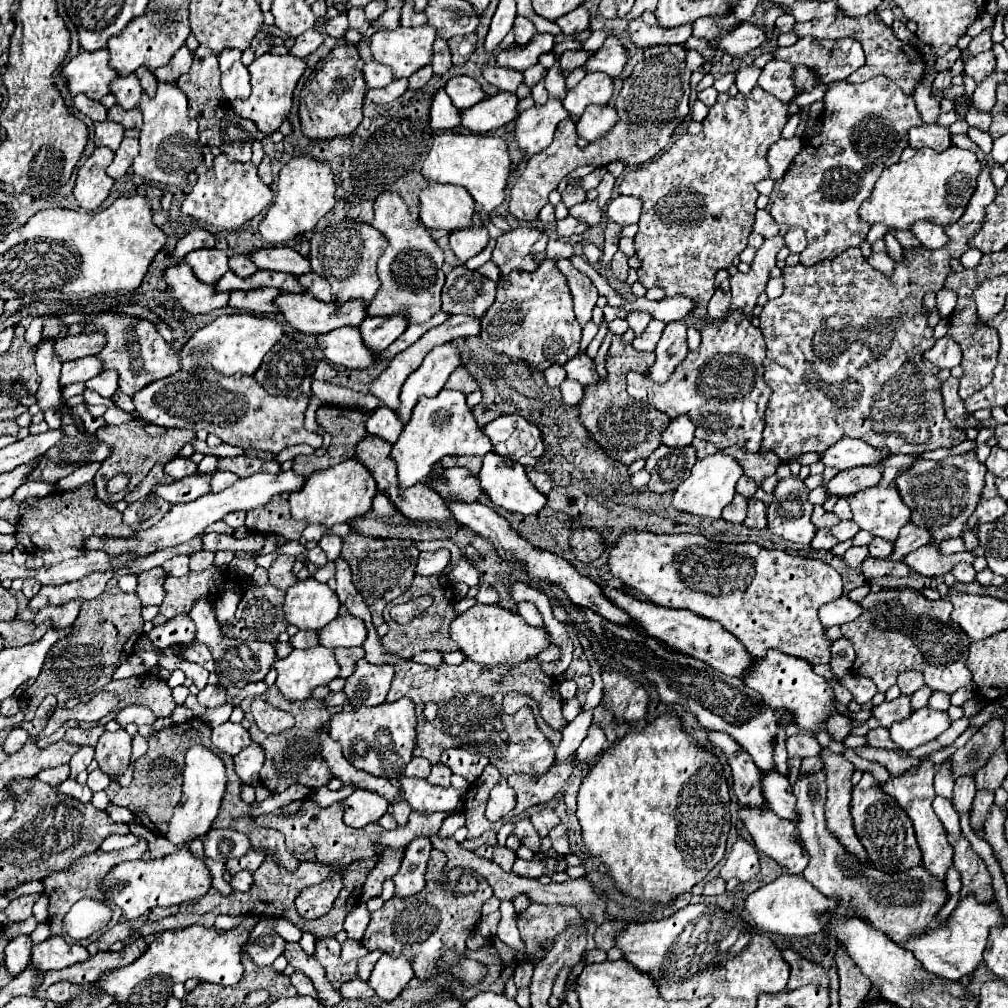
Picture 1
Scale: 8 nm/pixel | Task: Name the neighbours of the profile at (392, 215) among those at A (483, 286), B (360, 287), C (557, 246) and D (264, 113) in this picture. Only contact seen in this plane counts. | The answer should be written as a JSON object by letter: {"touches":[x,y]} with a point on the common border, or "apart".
{"A":{"touches":[442,289]},"B":{"touches":[379,258]},"C":"apart","D":"apart"}

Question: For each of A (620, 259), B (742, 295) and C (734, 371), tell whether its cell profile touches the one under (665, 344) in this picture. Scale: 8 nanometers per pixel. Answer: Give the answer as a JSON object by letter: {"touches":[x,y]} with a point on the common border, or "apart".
{"A":"apart","B":"apart","C":{"touches":[670,373]}}

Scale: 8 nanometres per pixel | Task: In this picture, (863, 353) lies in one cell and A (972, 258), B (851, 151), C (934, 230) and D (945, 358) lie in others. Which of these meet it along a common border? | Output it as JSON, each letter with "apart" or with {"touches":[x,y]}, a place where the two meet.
{"A":{"touches":[963,252]},"B":{"touches":[828,259]},"C":{"touches":[941,246]},"D":{"touches":[928,359]}}

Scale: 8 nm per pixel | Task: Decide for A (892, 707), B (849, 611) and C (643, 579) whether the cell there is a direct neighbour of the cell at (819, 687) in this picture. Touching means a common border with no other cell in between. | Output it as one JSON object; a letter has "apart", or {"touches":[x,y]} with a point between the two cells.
{"A":"apart","B":"apart","C":{"touches":[786,654]}}

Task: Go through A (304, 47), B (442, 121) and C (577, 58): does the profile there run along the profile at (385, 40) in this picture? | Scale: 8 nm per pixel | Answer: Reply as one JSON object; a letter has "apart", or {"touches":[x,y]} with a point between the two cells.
{"A":"apart","B":"apart","C":"apart"}

